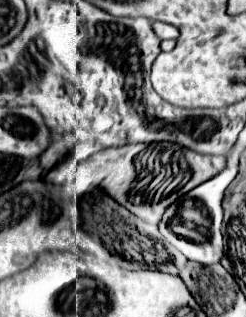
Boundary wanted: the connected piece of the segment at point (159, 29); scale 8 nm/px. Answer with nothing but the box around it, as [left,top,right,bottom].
[152,21,178,39]

